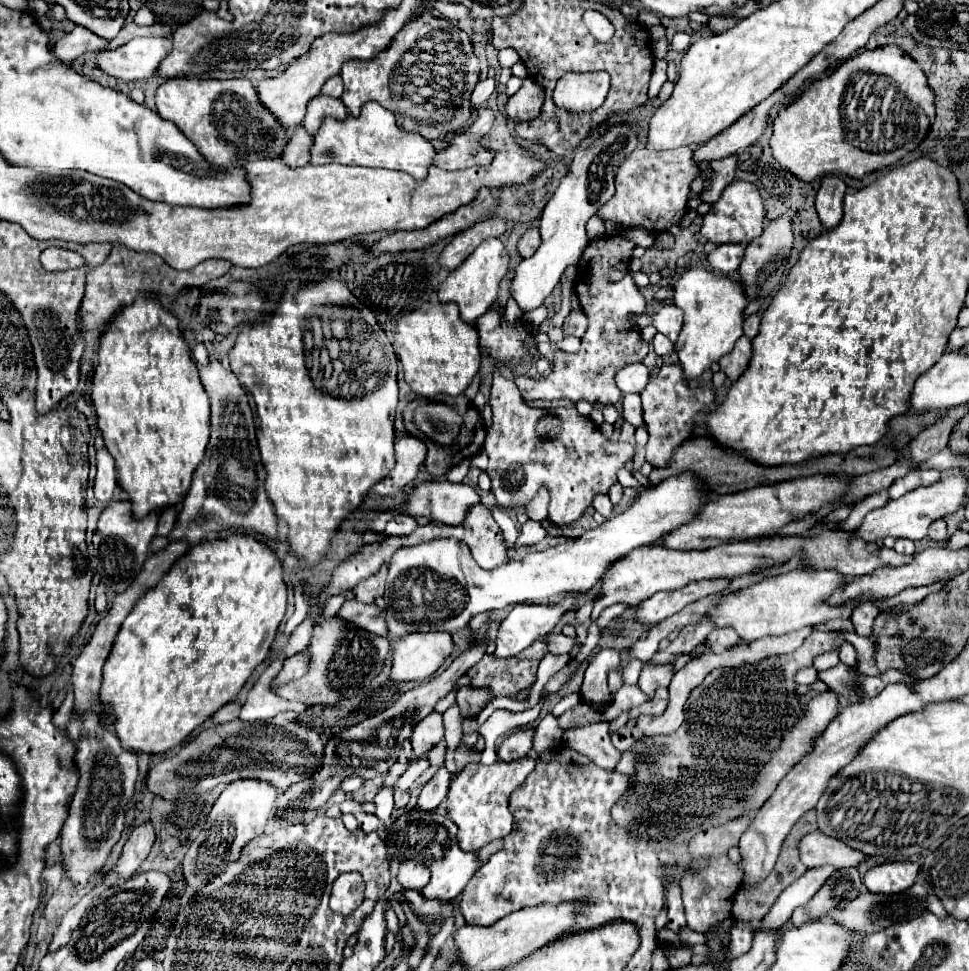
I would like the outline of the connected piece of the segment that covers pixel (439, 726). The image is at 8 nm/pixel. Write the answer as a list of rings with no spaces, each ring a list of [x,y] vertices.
[[[430,713],[428,717],[424,717],[412,733],[412,747],[414,747],[414,755],[420,755],[428,749],[432,749],[434,745],[438,745],[444,737],[444,721],[442,721],[442,713]]]

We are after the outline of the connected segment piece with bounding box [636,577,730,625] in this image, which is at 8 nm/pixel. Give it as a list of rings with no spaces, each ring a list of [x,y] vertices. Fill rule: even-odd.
[[[722,577],[722,579],[706,579],[706,581],[696,581],[686,585],[684,589],[678,591],[660,591],[654,593],[650,599],[642,601],[642,607],[636,615],[636,619],[640,623],[646,625],[656,625],[660,621],[664,621],[666,617],[678,613],[680,609],[684,609],[686,605],[712,595],[712,593],[720,593],[724,589],[730,587],[730,579]]]

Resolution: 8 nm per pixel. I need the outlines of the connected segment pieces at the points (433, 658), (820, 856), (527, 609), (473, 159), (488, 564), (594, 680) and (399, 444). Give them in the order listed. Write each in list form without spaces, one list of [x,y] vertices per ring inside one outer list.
[[[412,633],[402,639],[392,639],[390,643],[394,649],[394,663],[392,663],[392,675],[390,675],[392,681],[430,679],[454,649],[454,641],[450,633]]]
[[[816,831],[802,837],[800,859],[806,867],[832,865],[836,869],[848,869],[848,867],[858,867],[864,861],[868,861],[868,855],[862,855],[850,845],[844,845],[842,841],[836,841],[834,837],[828,837]]]
[[[564,599],[562,603],[556,603],[556,605],[520,605],[520,607],[514,607],[510,611],[510,615],[500,623],[498,627],[498,637],[496,637],[496,657],[514,657],[516,653],[524,651],[528,645],[532,645],[532,641],[548,635],[558,619],[568,611],[568,609],[574,609],[574,599]]]
[[[474,121],[472,127],[464,133],[458,133],[448,149],[440,151],[436,155],[436,165],[440,169],[466,169],[470,165],[488,165],[492,159],[492,153],[486,151],[478,139],[486,135],[486,131],[492,127],[492,121]]]
[[[484,505],[472,507],[470,519],[466,519],[462,525],[472,531],[472,535],[464,537],[464,541],[482,569],[496,569],[506,563],[508,555],[506,547],[500,543],[500,529]]]
[[[602,649],[588,665],[582,683],[582,699],[590,703],[612,703],[608,691],[608,673],[620,665],[620,653],[614,649]]]
[[[404,435],[396,441],[396,467],[392,469],[392,473],[382,479],[378,485],[374,485],[374,491],[380,497],[388,497],[388,495],[396,495],[398,491],[402,491],[406,485],[410,485],[420,469],[424,467],[426,461],[426,443],[418,437],[412,435]]]

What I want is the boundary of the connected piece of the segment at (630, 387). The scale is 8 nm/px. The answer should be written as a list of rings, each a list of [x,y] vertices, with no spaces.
[[[632,363],[616,373],[616,385],[622,393],[642,393],[650,381],[650,369],[644,363]]]

